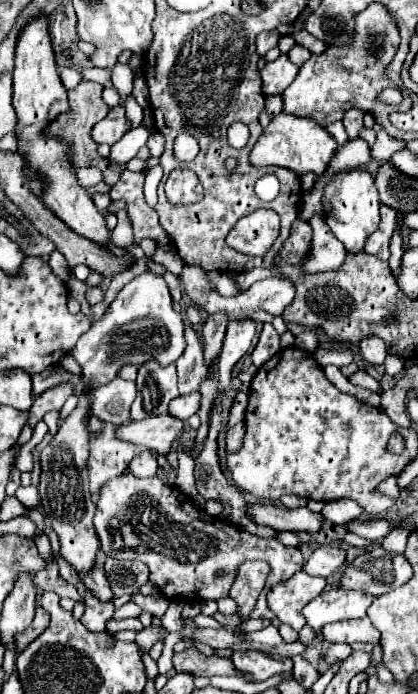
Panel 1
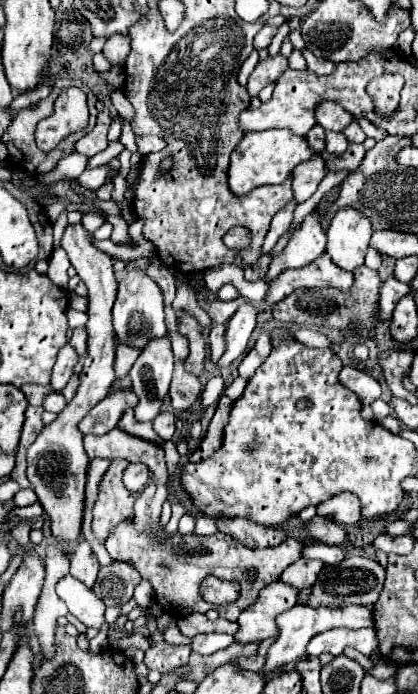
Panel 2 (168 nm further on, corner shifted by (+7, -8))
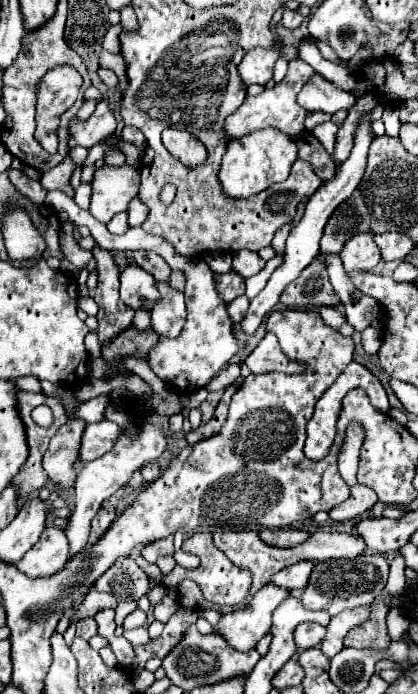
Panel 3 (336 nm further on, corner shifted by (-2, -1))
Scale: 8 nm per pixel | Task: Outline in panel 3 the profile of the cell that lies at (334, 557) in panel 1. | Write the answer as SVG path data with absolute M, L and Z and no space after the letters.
M301 561L301 563L295 563L291 567L285 567L277 575L273 575L273 579L269 583L277 585L277 587L285 587L289 591L291 589L303 589L307 579L309 579L313 565L315 565L313 561Z

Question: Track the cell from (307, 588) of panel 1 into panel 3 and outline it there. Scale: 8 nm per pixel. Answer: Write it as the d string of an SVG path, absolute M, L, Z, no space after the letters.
M265 585L245 607L221 615L221 621L213 625L213 633L221 635L235 651L255 649L257 641L269 633L275 607L279 607L287 597L287 589Z

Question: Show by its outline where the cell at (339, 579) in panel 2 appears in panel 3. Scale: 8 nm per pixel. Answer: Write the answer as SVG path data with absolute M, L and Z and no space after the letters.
M381 553L361 555L357 559L329 559L315 563L309 583L303 589L301 603L313 611L325 611L329 617L339 615L345 609L355 609L361 605L369 605L385 587L389 575L389 563Z

